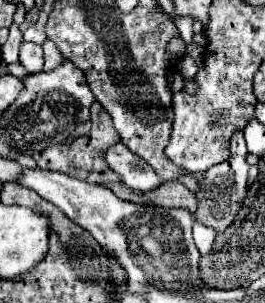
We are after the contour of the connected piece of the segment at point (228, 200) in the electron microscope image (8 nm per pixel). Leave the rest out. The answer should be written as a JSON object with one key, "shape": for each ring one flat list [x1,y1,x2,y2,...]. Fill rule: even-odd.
{"shape":[[228,160,224,164,212,166,208,170,208,176,198,182,200,190,196,192,196,196,200,196,200,212,196,212,196,218,206,224,212,226,216,232,222,232,222,228,226,228,232,218,238,214,240,210,240,202,246,198,246,186,248,186,248,162,246,160]]}

